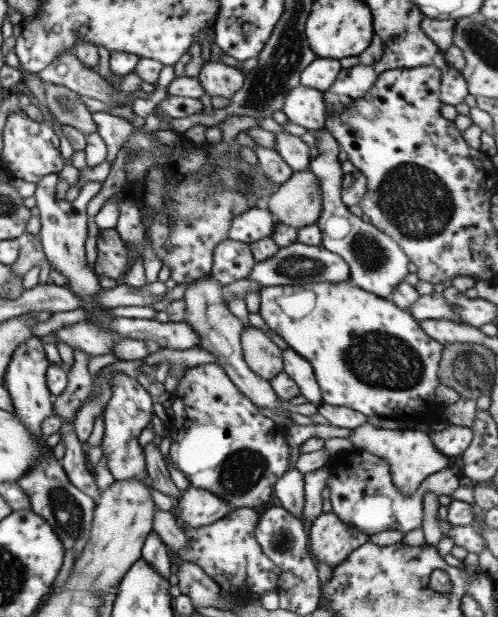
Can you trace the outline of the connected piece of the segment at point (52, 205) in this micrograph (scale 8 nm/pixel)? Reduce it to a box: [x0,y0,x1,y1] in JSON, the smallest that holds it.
[33,173,113,327]

